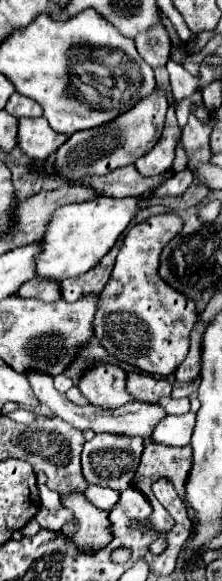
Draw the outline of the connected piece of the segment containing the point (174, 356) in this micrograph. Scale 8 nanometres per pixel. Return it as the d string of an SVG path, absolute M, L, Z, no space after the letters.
M176 214L152 216L146 222L134 226L116 256L112 276L104 290L100 292L94 332L100 344L118 362L128 362L144 372L168 376L172 374L190 348L190 332L196 324L196 312L192 300L180 296L174 288L168 288L158 278L158 256L164 242L172 240L180 232L182 224Z

